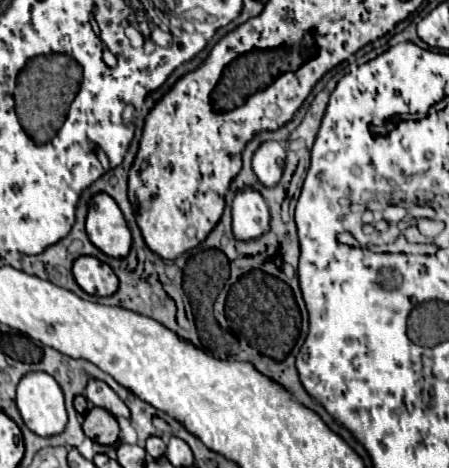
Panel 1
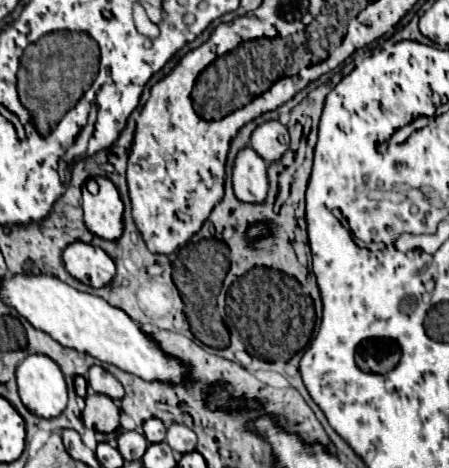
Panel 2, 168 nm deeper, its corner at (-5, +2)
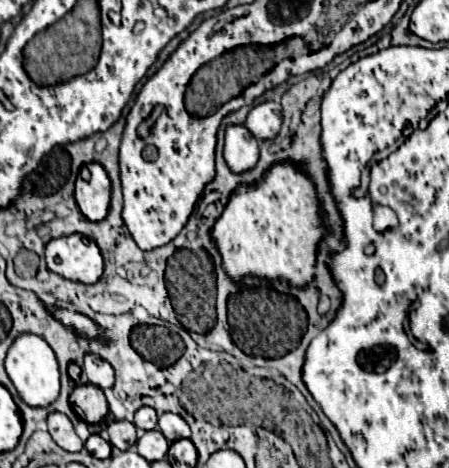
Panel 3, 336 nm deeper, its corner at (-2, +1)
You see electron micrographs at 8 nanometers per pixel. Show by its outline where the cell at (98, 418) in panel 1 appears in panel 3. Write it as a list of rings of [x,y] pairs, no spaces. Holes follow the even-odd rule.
[[[77,385],[71,391],[69,401],[71,401],[71,407],[75,409],[75,413],[79,415],[79,419],[83,419],[89,425],[103,423],[109,413],[109,403],[107,403],[103,391],[95,385]]]

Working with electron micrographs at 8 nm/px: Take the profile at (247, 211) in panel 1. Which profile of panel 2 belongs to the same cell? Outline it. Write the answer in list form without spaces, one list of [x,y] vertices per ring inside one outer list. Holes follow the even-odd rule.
[[[250,144],[244,146],[234,160],[232,180],[234,192],[242,202],[262,202],[268,192],[268,178],[266,178],[266,160],[262,160]]]

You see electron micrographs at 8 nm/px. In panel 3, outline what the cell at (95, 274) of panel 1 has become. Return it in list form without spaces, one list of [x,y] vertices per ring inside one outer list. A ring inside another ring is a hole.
[[[73,233],[51,239],[45,247],[47,267],[69,281],[97,283],[103,275],[103,257],[95,241]]]

